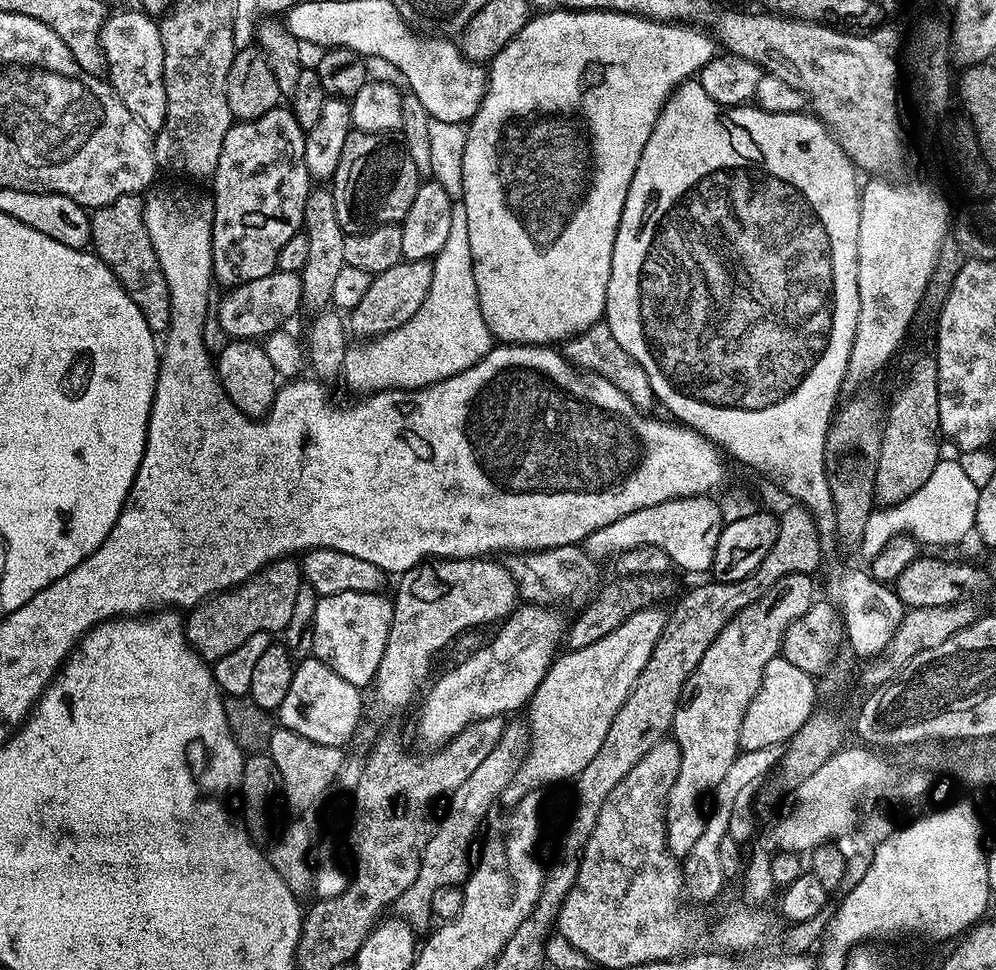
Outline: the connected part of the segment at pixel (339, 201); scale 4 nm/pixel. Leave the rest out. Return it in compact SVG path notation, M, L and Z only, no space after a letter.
M384 144L357 160L349 159L334 177L332 197L338 210L338 222L345 234L366 232L383 224L400 224L418 194L422 177L403 147Z

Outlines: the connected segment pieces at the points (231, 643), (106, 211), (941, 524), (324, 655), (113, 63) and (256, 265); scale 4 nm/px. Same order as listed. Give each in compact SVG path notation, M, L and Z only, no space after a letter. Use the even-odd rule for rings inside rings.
M285 558L266 565L262 571L251 576L243 584L226 592L217 592L208 597L203 604L197 604L187 613L184 635L187 636L192 649L205 662L214 662L226 658L230 650L238 650L250 634L259 632L283 633L290 622L290 613L298 599L298 590L302 586L300 565L295 559Z
M143 195L119 196L112 202L91 213L91 247L101 262L118 278L118 282L134 298L134 306L142 310L146 326L154 334L167 333L170 326L170 286L166 286L166 274L158 262L154 242L150 242L150 230L146 230Z
M942 458L917 493L900 503L873 509L870 518L866 520L858 552L865 557L865 561L871 562L904 533L913 534L917 543L946 546L960 542L975 529L979 493L977 481L972 480L960 463Z
M383 591L375 592L343 592L330 594L317 599L314 610L314 626L312 627L312 656L326 662L334 674L346 678L355 688L364 690L373 683L378 664L382 660L386 648L387 634L390 633L392 603L388 596L383 596Z
M143 10L109 15L100 30L100 48L104 52L106 79L122 98L126 110L155 134L166 116L166 86L164 85L164 47L160 25Z
M288 106L271 108L269 112L262 114L257 120L241 120L233 123L232 128L226 134L226 139L222 141L222 155L218 158L218 170L210 180L210 185L212 184L212 192L210 191L212 201L212 275L217 285L235 286L250 283L277 271L278 250L282 250L282 246L286 246L286 242L290 242L290 238L294 238L294 234L303 229L306 198L310 191L310 177L306 166L306 146L304 145L305 135L306 130L298 122L291 107Z

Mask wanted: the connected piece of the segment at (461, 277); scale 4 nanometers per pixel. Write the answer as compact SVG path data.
M463 202L453 203L450 214L450 234L442 250L432 260L432 281L430 290L420 309L400 328L390 330L384 336L378 336L369 342L362 342L358 348L345 347L340 376L356 394L383 392L390 388L415 390L428 388L442 382L459 372L465 372L474 366L494 347L494 337L488 329L486 318L482 316L478 302L478 286L474 278L474 266L470 254L470 226L466 224L466 206Z

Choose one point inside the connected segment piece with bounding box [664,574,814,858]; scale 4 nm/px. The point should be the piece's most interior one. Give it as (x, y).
(707, 725)

